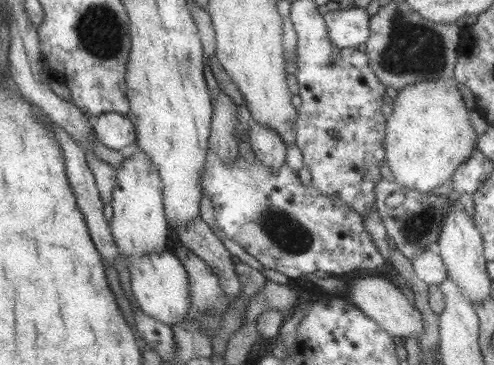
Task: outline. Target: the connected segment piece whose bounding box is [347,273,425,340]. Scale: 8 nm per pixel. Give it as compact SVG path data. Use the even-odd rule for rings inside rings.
M373 273L371 276L360 276L348 281L350 297L347 300L352 301L361 311L364 311L370 318L373 318L388 334L393 337L398 336L404 340L416 338L425 332L424 319L421 312L406 298L404 292L398 285L381 275Z

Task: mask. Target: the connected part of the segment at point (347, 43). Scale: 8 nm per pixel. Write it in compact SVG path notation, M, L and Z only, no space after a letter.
M364 8L329 11L324 16L330 44L334 48L357 48L370 38L371 17Z

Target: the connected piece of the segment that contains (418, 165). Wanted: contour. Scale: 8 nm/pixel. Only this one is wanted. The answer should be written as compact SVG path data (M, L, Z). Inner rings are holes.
M436 79L435 81L417 82L398 91L393 102L392 115L386 122L386 165L393 172L399 185L406 189L430 193L431 190L450 182L454 171L475 151L478 134L472 128L470 112L463 101L459 84L454 79Z

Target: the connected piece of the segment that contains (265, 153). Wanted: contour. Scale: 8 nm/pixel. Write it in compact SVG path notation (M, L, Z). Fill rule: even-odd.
M257 123L251 125L249 137L255 160L265 164L268 170L278 172L285 163L288 152L288 146L283 143L282 137L270 127Z

